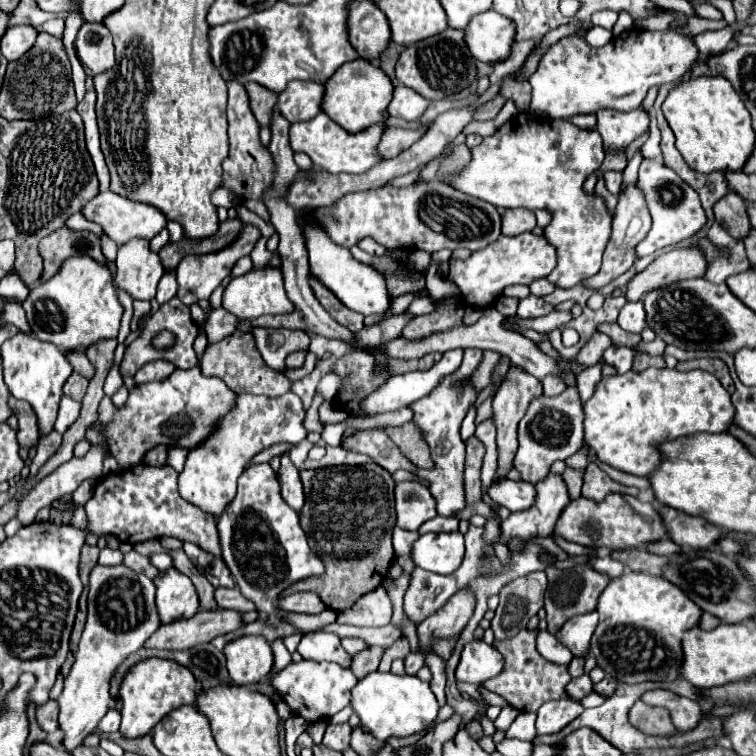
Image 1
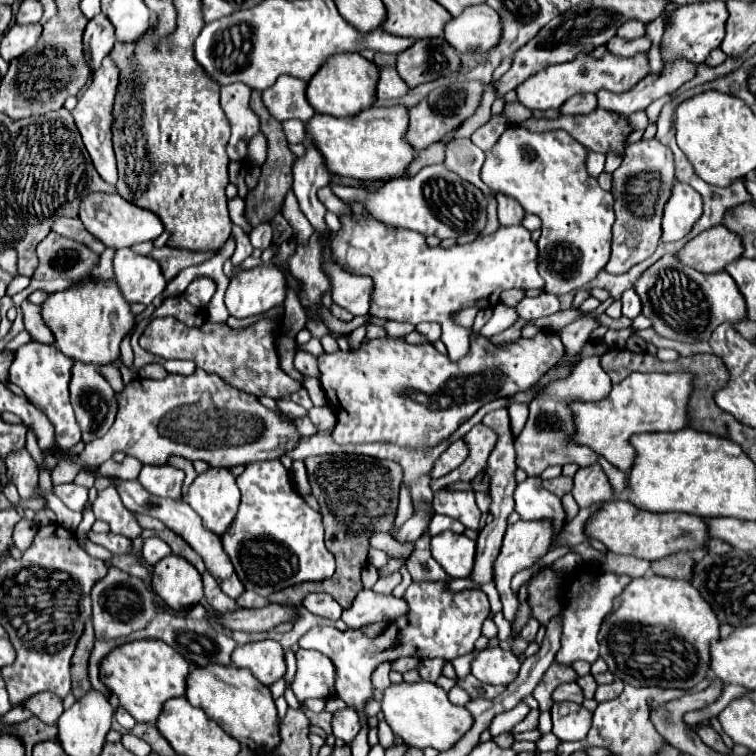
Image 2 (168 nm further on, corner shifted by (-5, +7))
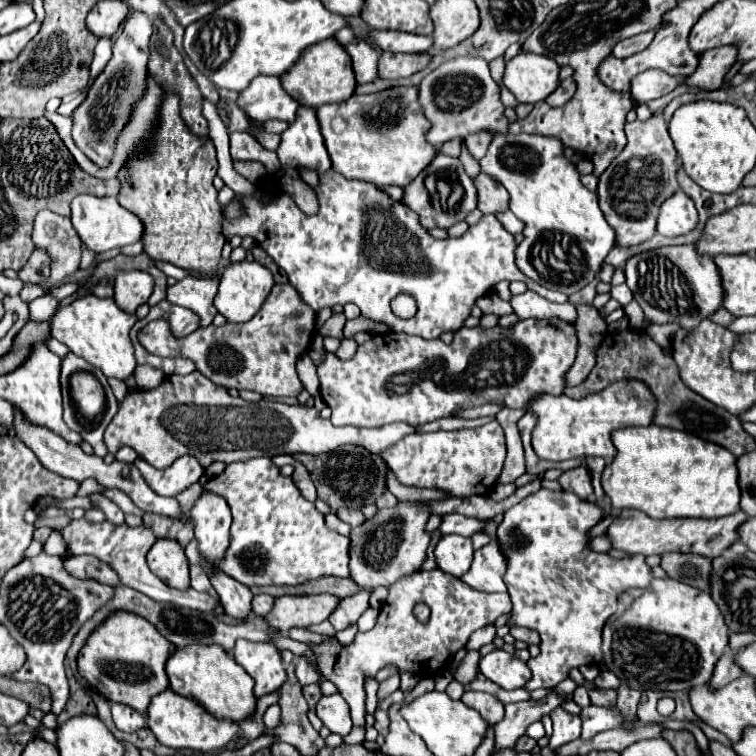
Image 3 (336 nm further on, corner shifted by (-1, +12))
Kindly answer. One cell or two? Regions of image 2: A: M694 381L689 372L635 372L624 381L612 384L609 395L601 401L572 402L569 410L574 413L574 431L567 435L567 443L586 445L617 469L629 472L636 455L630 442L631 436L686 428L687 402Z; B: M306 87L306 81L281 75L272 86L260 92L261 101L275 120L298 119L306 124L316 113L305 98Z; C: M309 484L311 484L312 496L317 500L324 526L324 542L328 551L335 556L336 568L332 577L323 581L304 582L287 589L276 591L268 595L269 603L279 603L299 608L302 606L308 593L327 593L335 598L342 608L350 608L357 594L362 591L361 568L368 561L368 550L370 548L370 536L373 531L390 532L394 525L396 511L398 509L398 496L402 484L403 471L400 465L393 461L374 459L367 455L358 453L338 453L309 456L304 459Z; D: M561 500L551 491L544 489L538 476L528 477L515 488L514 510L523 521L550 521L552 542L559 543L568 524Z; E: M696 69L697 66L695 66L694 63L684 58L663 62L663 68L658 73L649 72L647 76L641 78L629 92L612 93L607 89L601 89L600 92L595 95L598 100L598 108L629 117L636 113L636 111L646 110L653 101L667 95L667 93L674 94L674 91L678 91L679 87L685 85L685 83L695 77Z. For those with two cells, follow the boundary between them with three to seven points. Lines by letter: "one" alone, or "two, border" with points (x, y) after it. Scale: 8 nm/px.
A: one
B: one
C: one
D: one
E: one

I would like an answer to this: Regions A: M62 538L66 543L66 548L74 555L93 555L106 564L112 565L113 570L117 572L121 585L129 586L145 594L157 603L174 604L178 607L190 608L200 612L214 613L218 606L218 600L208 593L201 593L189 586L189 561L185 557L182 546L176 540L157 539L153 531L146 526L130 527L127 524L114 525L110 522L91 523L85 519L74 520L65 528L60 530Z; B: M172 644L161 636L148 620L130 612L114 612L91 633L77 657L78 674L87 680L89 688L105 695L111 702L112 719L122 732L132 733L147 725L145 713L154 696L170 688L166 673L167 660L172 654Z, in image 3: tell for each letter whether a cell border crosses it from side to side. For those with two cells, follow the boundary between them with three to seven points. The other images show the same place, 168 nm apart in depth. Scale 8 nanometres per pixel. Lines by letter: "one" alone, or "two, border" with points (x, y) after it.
A: two, border (158, 539), (146, 552), (145, 561), (149, 569), (171, 587), (180, 590), (189, 588)
B: two, border (111, 703), (119, 701), (144, 714)

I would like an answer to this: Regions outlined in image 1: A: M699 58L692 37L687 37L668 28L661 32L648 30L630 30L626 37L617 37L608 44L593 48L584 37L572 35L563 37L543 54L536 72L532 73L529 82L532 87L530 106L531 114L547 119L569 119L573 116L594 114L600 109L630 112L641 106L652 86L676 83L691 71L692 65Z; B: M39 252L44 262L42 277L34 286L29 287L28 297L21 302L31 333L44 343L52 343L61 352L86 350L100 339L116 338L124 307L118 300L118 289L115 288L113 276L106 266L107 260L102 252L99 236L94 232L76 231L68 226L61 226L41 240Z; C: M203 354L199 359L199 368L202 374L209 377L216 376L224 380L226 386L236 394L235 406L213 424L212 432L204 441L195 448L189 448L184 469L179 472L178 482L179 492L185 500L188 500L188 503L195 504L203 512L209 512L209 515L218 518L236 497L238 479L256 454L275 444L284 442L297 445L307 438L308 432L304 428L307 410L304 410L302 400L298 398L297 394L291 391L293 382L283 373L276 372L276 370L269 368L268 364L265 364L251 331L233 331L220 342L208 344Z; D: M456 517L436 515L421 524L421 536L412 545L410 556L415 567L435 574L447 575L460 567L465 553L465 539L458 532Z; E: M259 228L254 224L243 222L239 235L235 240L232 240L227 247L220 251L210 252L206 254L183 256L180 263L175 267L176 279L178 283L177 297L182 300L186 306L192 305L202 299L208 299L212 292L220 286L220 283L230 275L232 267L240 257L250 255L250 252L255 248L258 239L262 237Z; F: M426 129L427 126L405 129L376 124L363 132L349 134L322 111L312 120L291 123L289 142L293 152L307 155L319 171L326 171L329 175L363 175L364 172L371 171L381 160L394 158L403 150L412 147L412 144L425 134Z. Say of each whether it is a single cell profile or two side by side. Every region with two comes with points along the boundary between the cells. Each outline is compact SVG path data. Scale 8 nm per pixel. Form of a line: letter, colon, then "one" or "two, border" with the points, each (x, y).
A: one
B: two, border (105, 263), (100, 263), (85, 254), (71, 255), (58, 266), (50, 278), (40, 281)
C: two, border (290, 391), (288, 390), (282, 395), (277, 396), (247, 392), (236, 394)
D: two, border (457, 531), (428, 531), (421, 535)
E: one
F: two, border (386, 126), (376, 147), (381, 159)

